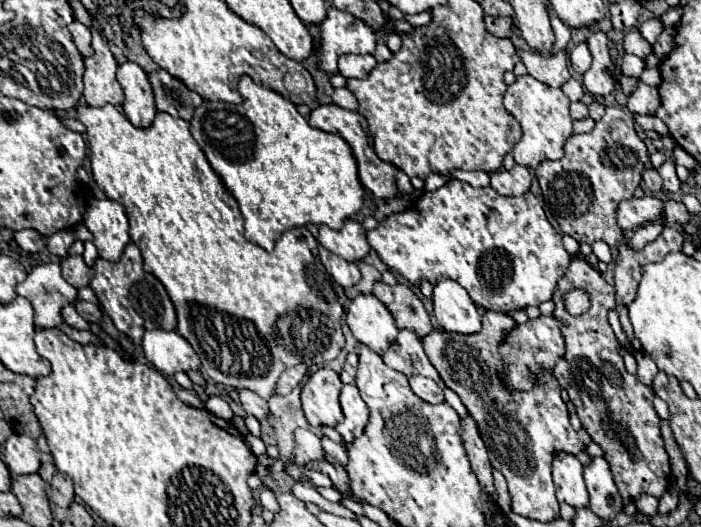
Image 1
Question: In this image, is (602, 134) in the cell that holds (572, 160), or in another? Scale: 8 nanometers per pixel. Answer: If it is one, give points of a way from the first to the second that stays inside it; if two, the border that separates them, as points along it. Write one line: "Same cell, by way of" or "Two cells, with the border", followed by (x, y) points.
Same cell, by way of (584, 155), (584, 144)

